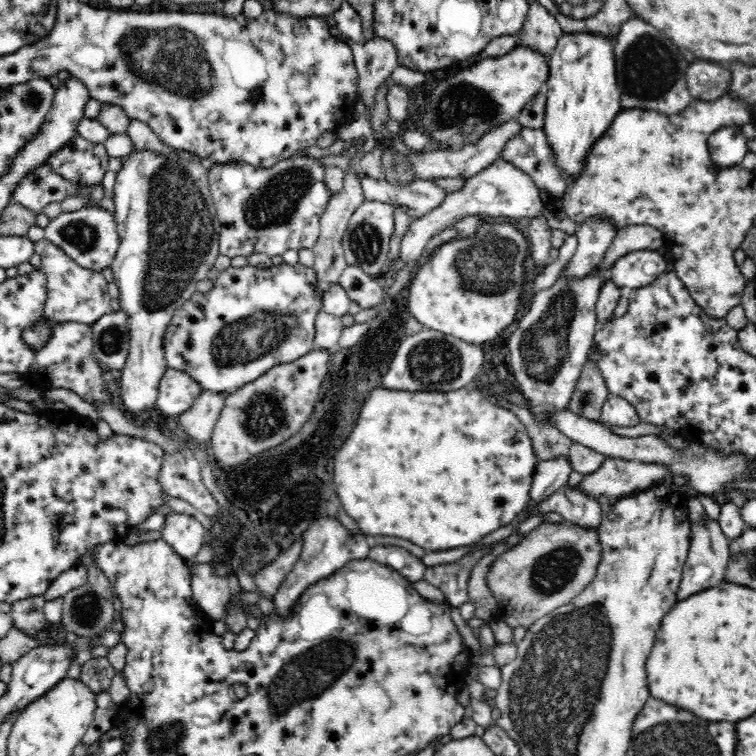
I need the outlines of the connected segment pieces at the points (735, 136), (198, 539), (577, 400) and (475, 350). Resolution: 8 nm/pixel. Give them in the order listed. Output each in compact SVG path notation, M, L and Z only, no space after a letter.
M741 124L722 125L708 137L708 150L714 165L725 167L741 164L749 151L748 139L742 132Z
M172 511L164 515L160 534L176 554L192 558L203 545L205 528L194 516Z
M587 358L580 378L570 397L568 407L576 414L596 420L601 418L602 407L611 392L597 362Z
M423 328L421 332L406 338L400 344L400 348L396 350L390 361L388 372L382 378L382 387L388 390L431 393L458 390L472 385L473 378L484 372L482 360L484 360L484 352L480 345Z

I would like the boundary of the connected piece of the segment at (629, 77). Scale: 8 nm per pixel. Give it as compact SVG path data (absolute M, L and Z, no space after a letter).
M632 17L624 22L612 47L612 54L615 58L616 80L621 92L621 109L640 108L660 114L682 112L694 99L688 90L686 80L689 62L682 56L682 51L683 49L676 46L661 30L654 28L642 19Z

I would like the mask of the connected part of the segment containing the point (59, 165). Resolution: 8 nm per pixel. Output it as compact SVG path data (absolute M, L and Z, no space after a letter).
M76 134L48 160L48 165L64 179L95 185L103 181L103 176L108 172L108 162L110 156L105 153L103 143L88 142Z

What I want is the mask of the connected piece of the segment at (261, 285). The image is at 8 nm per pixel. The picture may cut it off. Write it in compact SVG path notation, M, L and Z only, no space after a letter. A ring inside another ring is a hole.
M282 263L258 268L253 265L220 271L213 288L207 294L196 292L175 311L164 338L167 367L182 370L200 384L202 390L219 393L233 392L257 380L268 370L295 361L314 349L314 322L322 309L322 293L314 299L315 274L304 265L292 267Z

